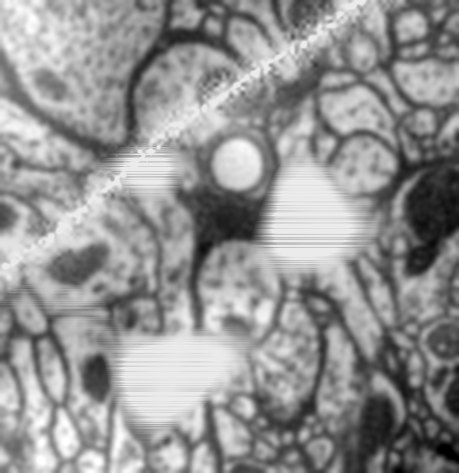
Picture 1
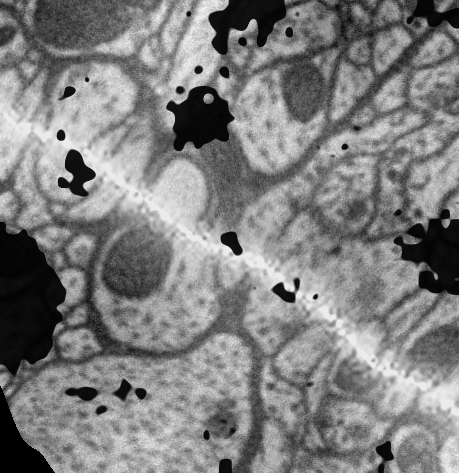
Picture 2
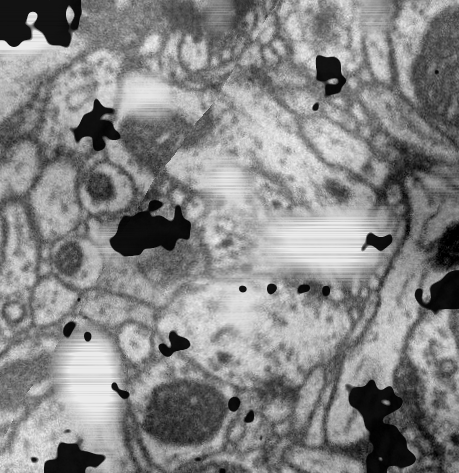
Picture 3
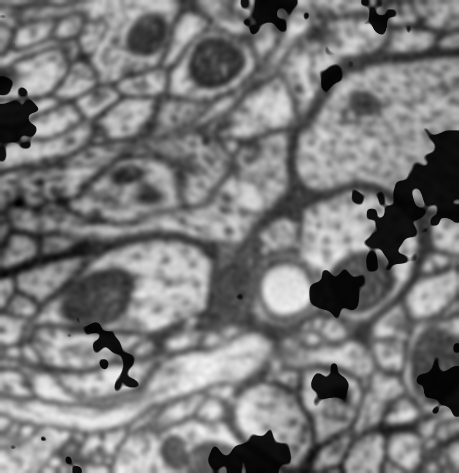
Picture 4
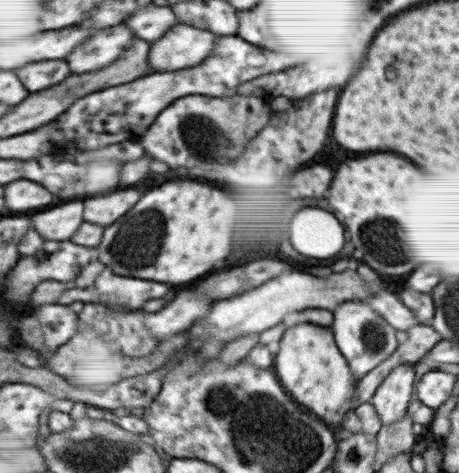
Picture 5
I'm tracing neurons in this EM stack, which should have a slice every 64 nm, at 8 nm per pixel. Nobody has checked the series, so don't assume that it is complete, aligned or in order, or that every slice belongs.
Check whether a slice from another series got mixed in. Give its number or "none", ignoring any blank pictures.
3

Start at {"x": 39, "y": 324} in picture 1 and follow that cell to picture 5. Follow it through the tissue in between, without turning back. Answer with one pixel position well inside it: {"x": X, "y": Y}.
{"x": 149, "y": 23}

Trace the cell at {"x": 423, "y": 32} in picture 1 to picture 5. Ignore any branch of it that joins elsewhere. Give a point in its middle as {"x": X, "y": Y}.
{"x": 436, "y": 387}

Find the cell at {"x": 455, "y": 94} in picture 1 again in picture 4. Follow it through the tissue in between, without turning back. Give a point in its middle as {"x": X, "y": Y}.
{"x": 362, "y": 464}

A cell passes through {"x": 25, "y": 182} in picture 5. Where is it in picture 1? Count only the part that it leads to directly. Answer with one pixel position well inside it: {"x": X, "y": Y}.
{"x": 205, "y": 472}

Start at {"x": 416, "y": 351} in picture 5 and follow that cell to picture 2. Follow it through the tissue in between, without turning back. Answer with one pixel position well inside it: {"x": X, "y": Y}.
{"x": 33, "y": 202}

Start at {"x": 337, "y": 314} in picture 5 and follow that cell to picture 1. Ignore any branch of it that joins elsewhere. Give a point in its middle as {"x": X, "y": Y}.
{"x": 359, "y": 108}

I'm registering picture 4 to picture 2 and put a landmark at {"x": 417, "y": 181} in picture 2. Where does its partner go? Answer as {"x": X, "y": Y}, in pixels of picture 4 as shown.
{"x": 52, "y": 162}

